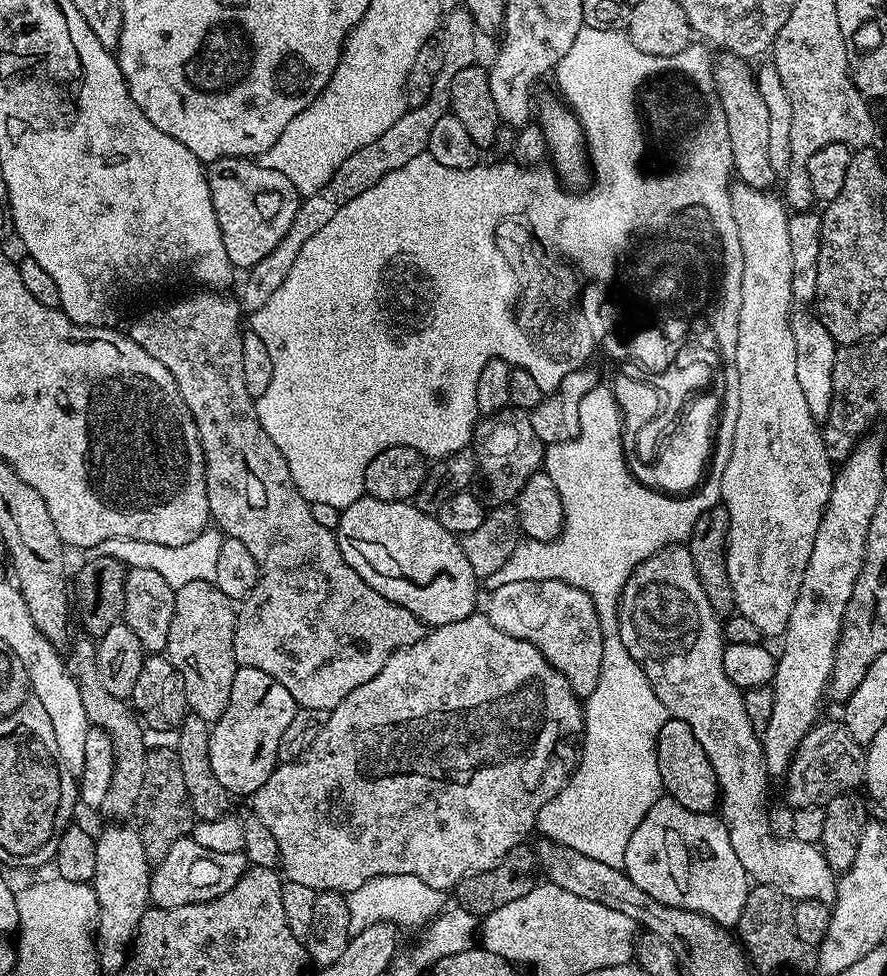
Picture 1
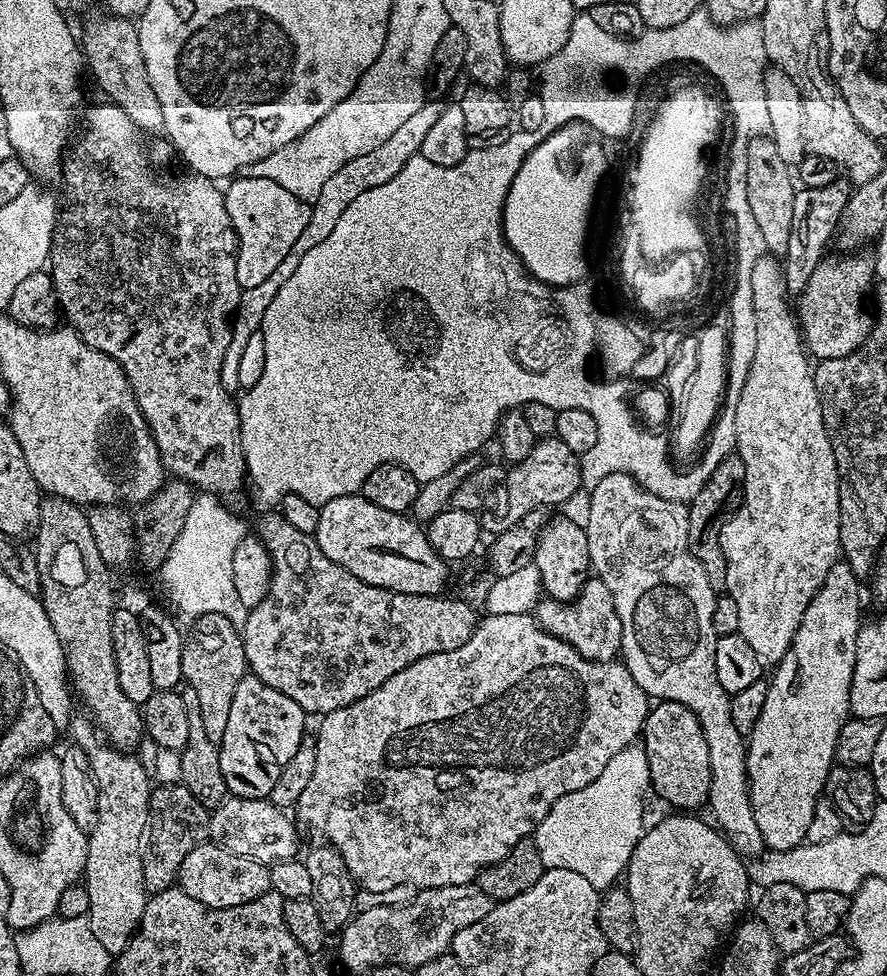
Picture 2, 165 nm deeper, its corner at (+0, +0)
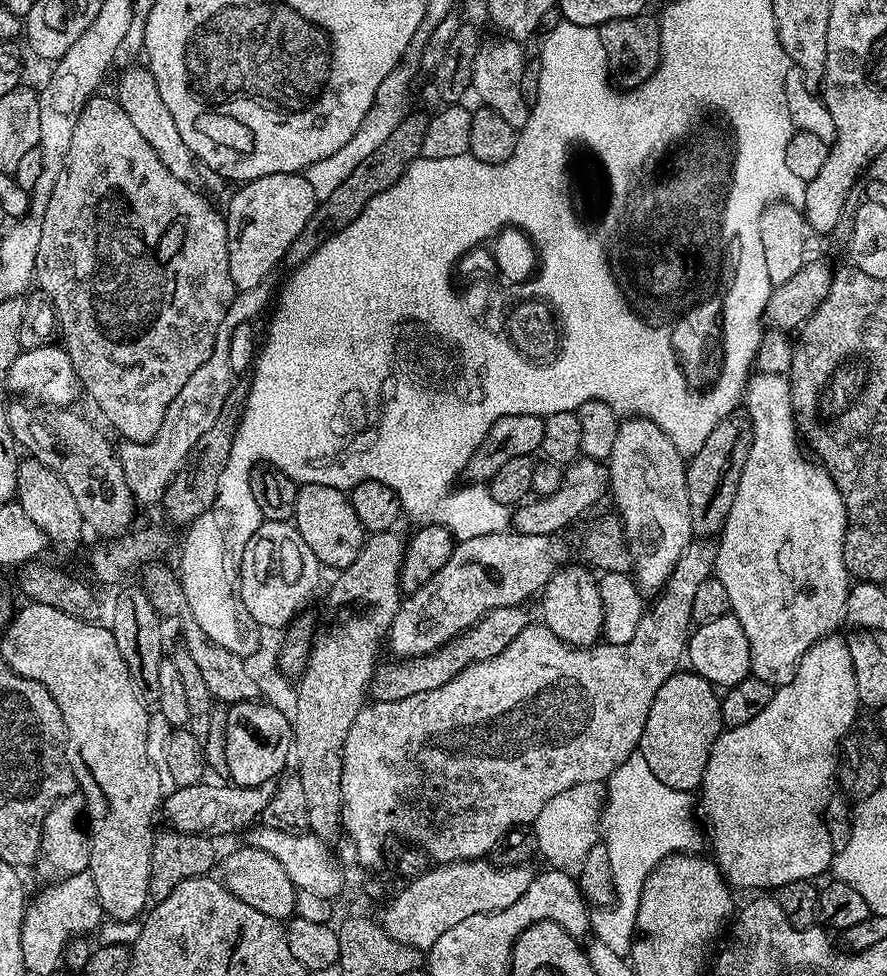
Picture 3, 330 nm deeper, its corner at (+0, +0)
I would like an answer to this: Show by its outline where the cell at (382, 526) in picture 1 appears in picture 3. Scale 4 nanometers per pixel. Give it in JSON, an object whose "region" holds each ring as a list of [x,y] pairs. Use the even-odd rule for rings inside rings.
{"region":[[[301,483],[294,523],[298,534],[302,534],[302,542],[314,550],[325,569],[339,570],[350,566],[350,562],[354,562],[364,548],[366,533],[362,522],[358,522],[358,514],[354,514],[351,499],[334,486]]]}

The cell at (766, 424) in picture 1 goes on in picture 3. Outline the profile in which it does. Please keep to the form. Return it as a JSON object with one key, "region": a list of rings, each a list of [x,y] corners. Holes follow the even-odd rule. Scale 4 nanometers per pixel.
{"region":[[[756,372],[748,377],[748,386],[744,390],[742,397],[743,407],[746,414],[752,420],[754,438],[752,439],[752,449],[748,455],[748,461],[744,467],[742,478],[738,482],[738,490],[734,502],[730,506],[730,514],[726,518],[723,530],[720,531],[718,543],[716,544],[716,567],[714,574],[726,586],[726,594],[730,594],[730,612],[742,622],[742,630],[746,630],[746,638],[750,642],[750,662],[752,663],[751,675],[762,678],[762,682],[773,686],[789,684],[796,673],[796,665],[824,636],[831,636],[837,631],[836,628],[846,616],[848,607],[848,594],[850,591],[850,573],[844,561],[844,531],[848,525],[848,515],[842,494],[838,486],[830,478],[828,471],[820,466],[816,468],[800,453],[800,444],[796,441],[796,424],[798,417],[792,409],[792,399],[790,398],[790,386],[788,385],[787,375],[766,374]]]}

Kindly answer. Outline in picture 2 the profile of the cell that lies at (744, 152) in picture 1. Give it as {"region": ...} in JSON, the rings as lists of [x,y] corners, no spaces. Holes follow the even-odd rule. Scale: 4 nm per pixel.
{"region":[[[762,135],[748,143],[743,175],[746,178],[746,211],[754,214],[754,222],[758,222],[758,234],[762,234],[765,249],[771,255],[783,258],[790,243],[790,222],[794,222],[794,198],[798,191],[793,169],[782,162],[771,138]]]}

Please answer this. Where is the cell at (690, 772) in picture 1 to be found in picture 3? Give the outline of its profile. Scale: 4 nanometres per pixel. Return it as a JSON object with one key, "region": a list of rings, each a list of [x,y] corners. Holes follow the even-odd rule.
{"region":[[[691,670],[676,671],[662,682],[662,690],[654,694],[654,706],[650,706],[638,750],[666,786],[691,793],[699,789],[710,750],[722,731],[720,701],[714,685]]]}

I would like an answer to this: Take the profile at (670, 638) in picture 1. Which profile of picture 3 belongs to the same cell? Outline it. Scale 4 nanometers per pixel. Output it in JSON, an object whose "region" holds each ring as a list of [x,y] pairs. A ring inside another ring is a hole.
{"region":[[[633,415],[621,419],[618,426],[618,438],[614,438],[614,450],[610,450],[608,459],[608,478],[610,481],[610,500],[616,503],[615,511],[624,526],[624,543],[629,557],[636,559],[634,579],[641,589],[663,589],[672,579],[676,563],[694,538],[690,522],[690,498],[686,486],[686,460],[680,451],[666,438],[666,434],[652,420]]]}

